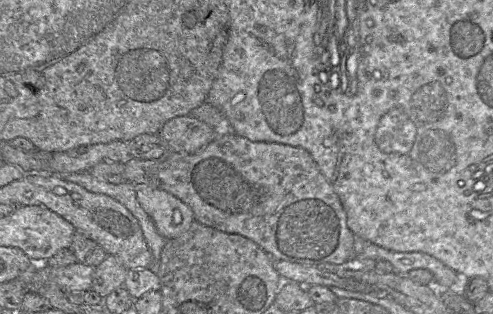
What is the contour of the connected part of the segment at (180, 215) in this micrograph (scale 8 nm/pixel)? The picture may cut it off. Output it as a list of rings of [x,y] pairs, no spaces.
[[[136,186],[136,195],[158,233],[165,239],[185,233],[194,221],[191,208],[169,192],[149,186]]]

